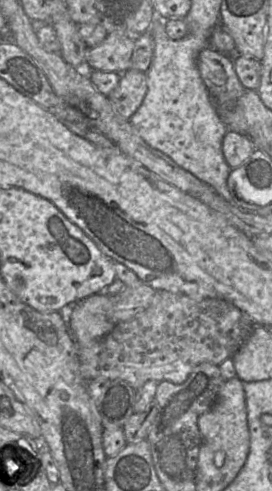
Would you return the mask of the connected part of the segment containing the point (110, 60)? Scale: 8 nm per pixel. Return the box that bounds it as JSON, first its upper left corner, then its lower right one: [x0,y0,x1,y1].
[86,31,135,74]

